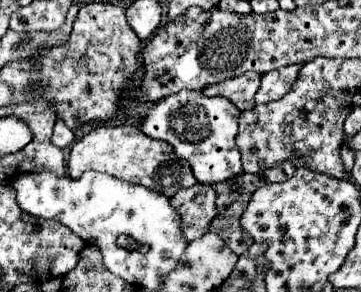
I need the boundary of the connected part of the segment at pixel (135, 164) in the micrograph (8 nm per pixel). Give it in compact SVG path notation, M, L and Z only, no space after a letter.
M132 124L94 128L82 140L74 142L70 150L70 160L68 160L68 174L72 178L80 178L86 170L106 172L130 184L142 184L154 192L164 194L166 198L174 196L178 190L184 190L196 184L190 164L186 160L180 160L174 154L170 144L166 144L164 140L144 136L140 128Z

